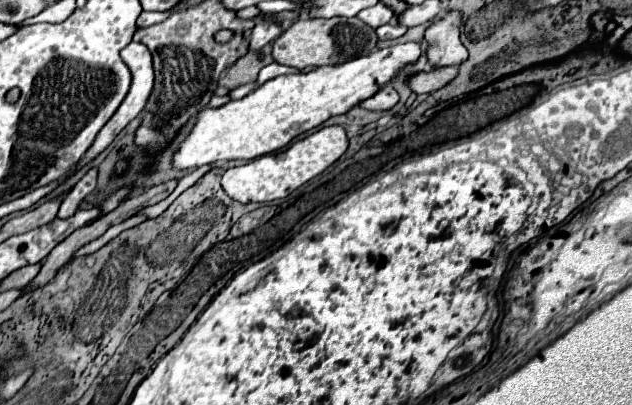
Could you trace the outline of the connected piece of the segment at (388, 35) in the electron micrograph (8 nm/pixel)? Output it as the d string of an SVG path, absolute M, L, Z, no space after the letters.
M385 24L385 26L379 26L377 28L377 36L379 40L393 40L393 38L399 38L405 34L405 26L399 26L399 24Z

